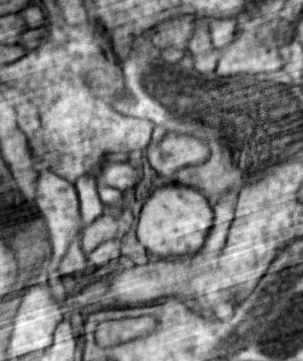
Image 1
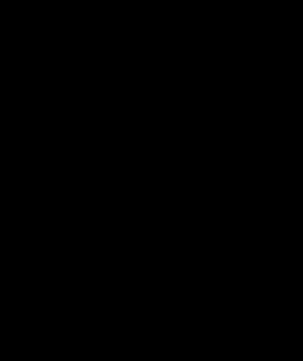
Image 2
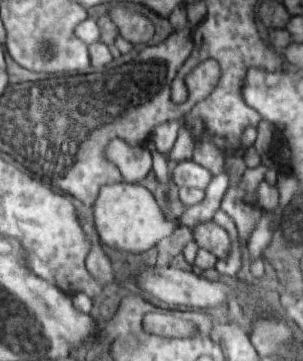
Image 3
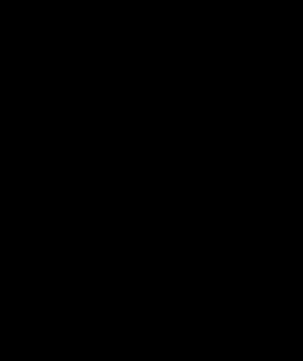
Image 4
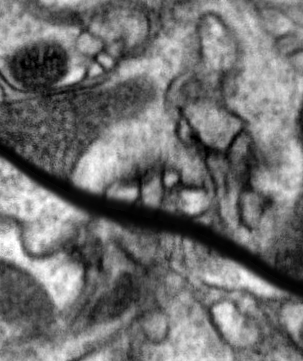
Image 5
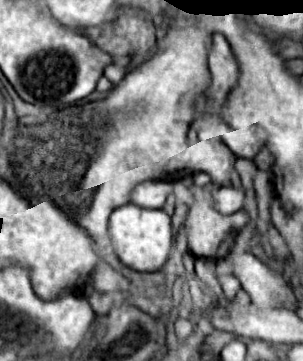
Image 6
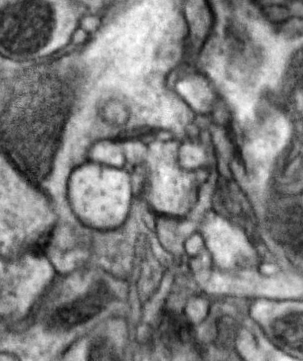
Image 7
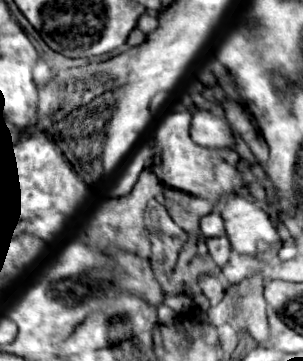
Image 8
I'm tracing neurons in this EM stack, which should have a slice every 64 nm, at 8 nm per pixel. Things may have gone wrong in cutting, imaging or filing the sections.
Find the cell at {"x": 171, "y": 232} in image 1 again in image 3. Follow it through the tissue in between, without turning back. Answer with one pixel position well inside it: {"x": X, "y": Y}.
{"x": 127, "y": 216}

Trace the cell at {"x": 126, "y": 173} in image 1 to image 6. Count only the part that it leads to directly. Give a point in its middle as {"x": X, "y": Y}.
{"x": 228, "y": 201}

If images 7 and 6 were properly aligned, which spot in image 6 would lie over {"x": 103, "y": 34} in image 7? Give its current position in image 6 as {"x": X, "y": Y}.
{"x": 127, "y": 83}

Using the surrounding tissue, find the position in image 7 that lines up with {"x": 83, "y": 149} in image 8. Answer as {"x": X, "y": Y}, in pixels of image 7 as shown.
{"x": 31, "y": 151}

